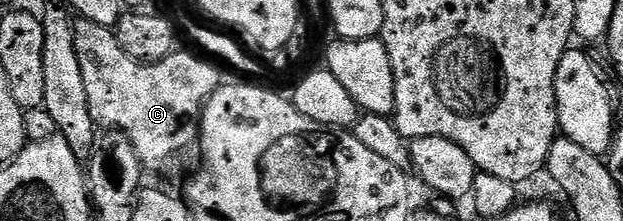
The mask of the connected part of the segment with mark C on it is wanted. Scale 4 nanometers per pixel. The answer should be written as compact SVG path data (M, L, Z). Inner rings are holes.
M82 18L74 21L77 56L84 74L85 89L88 94L92 118L100 129L111 128L116 133L128 136L135 143L139 161L148 173L171 176L187 164L187 155L196 151L201 140L201 117L203 105L219 88L219 72L207 60L194 56L191 52L180 50L157 64L145 64L134 60L122 46L119 37L112 29L101 26L92 20Z

